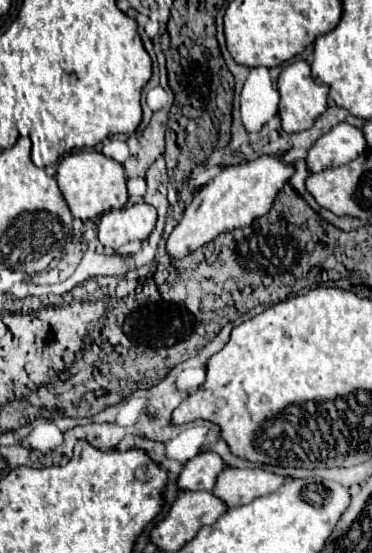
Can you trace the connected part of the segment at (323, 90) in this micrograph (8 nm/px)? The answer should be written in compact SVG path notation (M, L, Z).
M299 59L287 65L281 75L279 75L279 93L281 93L281 103L279 103L279 119L281 127L287 133L299 133L309 129L315 119L327 109L327 97L329 97L329 87L317 83L311 79L311 67L307 61Z

